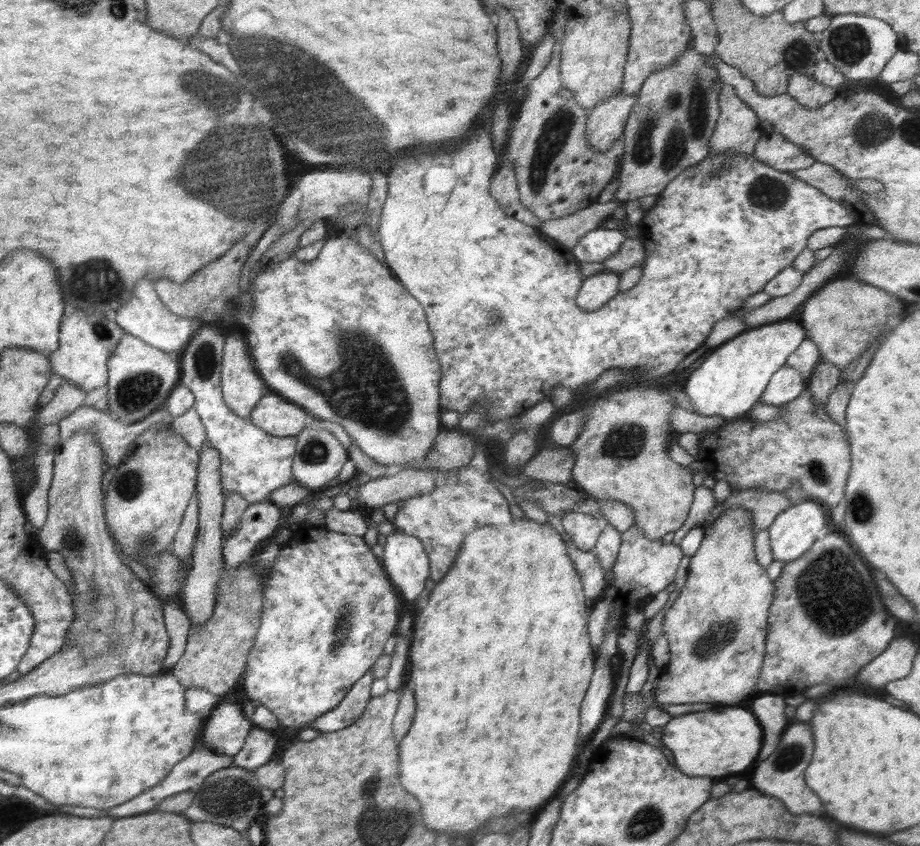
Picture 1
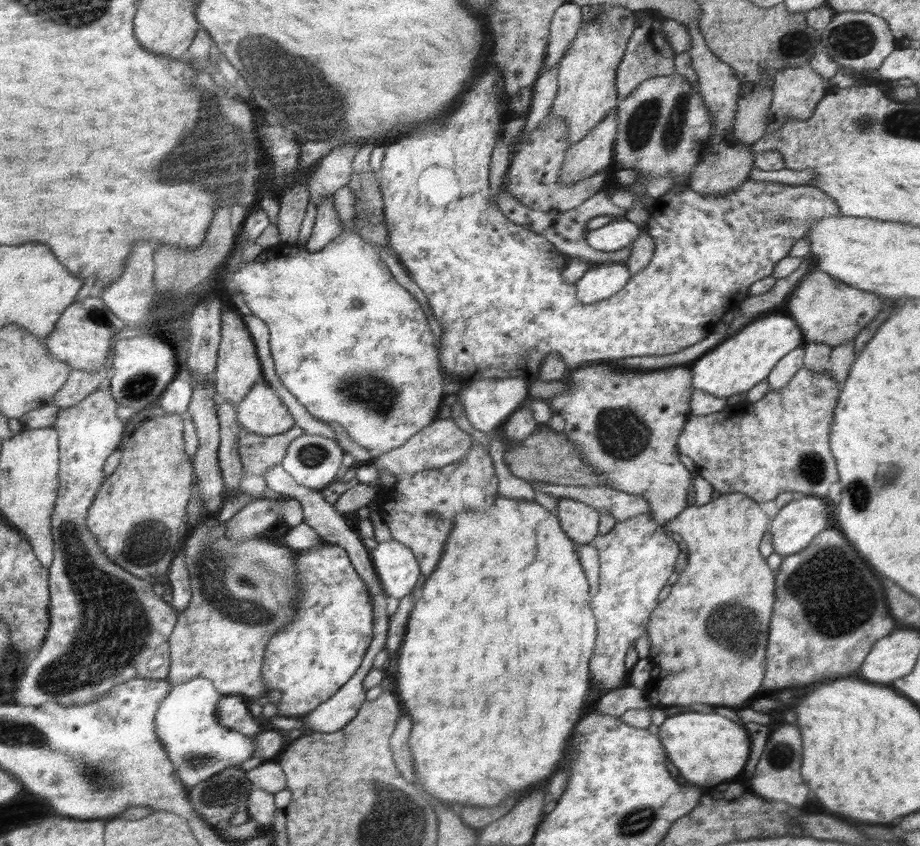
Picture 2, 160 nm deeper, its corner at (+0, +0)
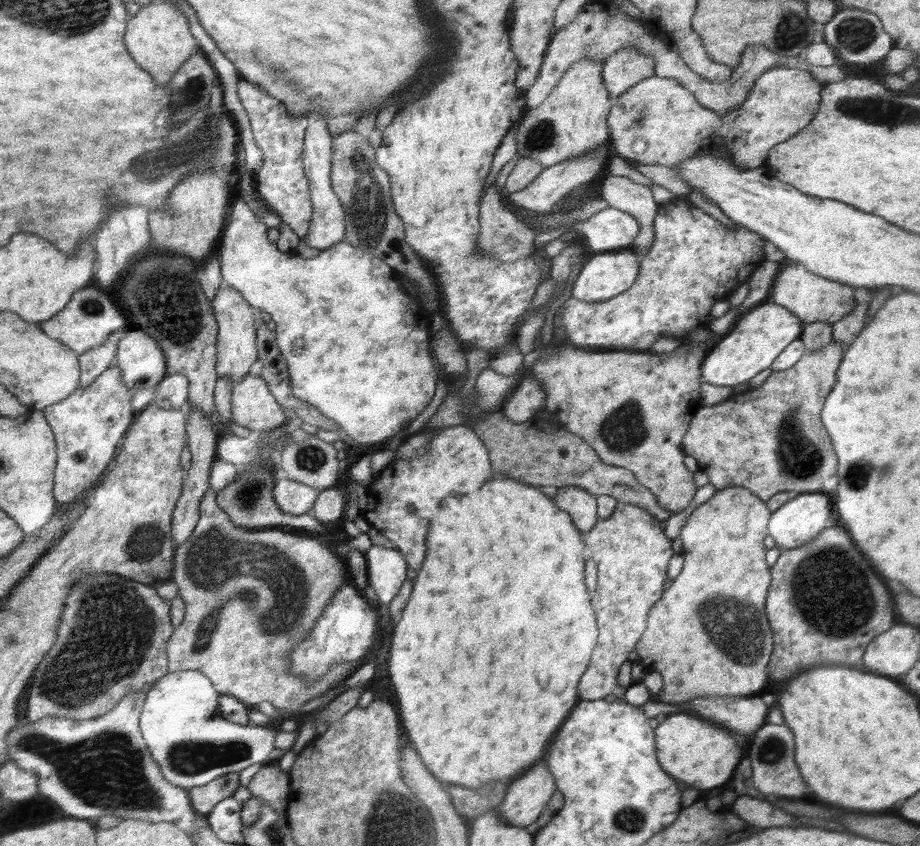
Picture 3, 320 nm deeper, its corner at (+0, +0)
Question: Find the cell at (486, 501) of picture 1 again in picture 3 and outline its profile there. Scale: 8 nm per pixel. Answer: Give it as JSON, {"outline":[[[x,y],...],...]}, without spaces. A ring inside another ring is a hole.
{"outline":[[[466,424],[443,427],[431,438],[423,455],[392,460],[378,473],[366,487],[368,504],[360,517],[394,543],[409,568],[418,571],[426,558],[426,528],[442,498],[474,492],[492,476],[492,463],[480,437]]]}

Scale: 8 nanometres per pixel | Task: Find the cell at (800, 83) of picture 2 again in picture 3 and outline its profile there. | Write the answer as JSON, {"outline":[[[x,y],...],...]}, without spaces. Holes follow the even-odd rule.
{"outline":[[[776,67],[764,72],[760,78],[755,80],[755,83],[752,85],[752,90],[748,93],[747,99],[744,99],[744,102],[737,108],[737,111],[730,111],[724,116],[719,115],[717,112],[714,112],[712,109],[702,106],[693,95],[693,92],[690,92],[687,88],[684,88],[677,80],[673,78],[662,78],[660,76],[651,76],[646,80],[641,80],[638,84],[635,84],[631,89],[628,89],[624,92],[623,95],[617,96],[612,102],[612,108],[610,109],[609,117],[607,118],[607,125],[609,126],[609,139],[612,143],[612,148],[618,156],[622,158],[627,158],[633,164],[663,164],[664,166],[672,167],[681,160],[687,159],[689,156],[695,155],[696,152],[699,152],[701,149],[710,147],[712,145],[725,145],[727,150],[730,153],[734,153],[734,163],[740,166],[747,166],[747,168],[758,168],[764,167],[767,156],[769,155],[769,150],[784,142],[785,140],[792,139],[792,136],[804,129],[805,126],[808,126],[808,123],[814,118],[814,115],[819,111],[819,104],[821,103],[821,90],[823,84],[820,84],[820,81],[816,80],[810,72],[804,71],[803,69],[796,68],[785,68],[785,67]]]}

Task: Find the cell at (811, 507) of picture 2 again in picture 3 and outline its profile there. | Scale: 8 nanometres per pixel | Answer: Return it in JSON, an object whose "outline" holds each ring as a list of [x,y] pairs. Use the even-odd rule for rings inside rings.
{"outline":[[[824,492],[800,493],[770,515],[768,534],[784,550],[800,548],[827,527],[832,508]]]}

